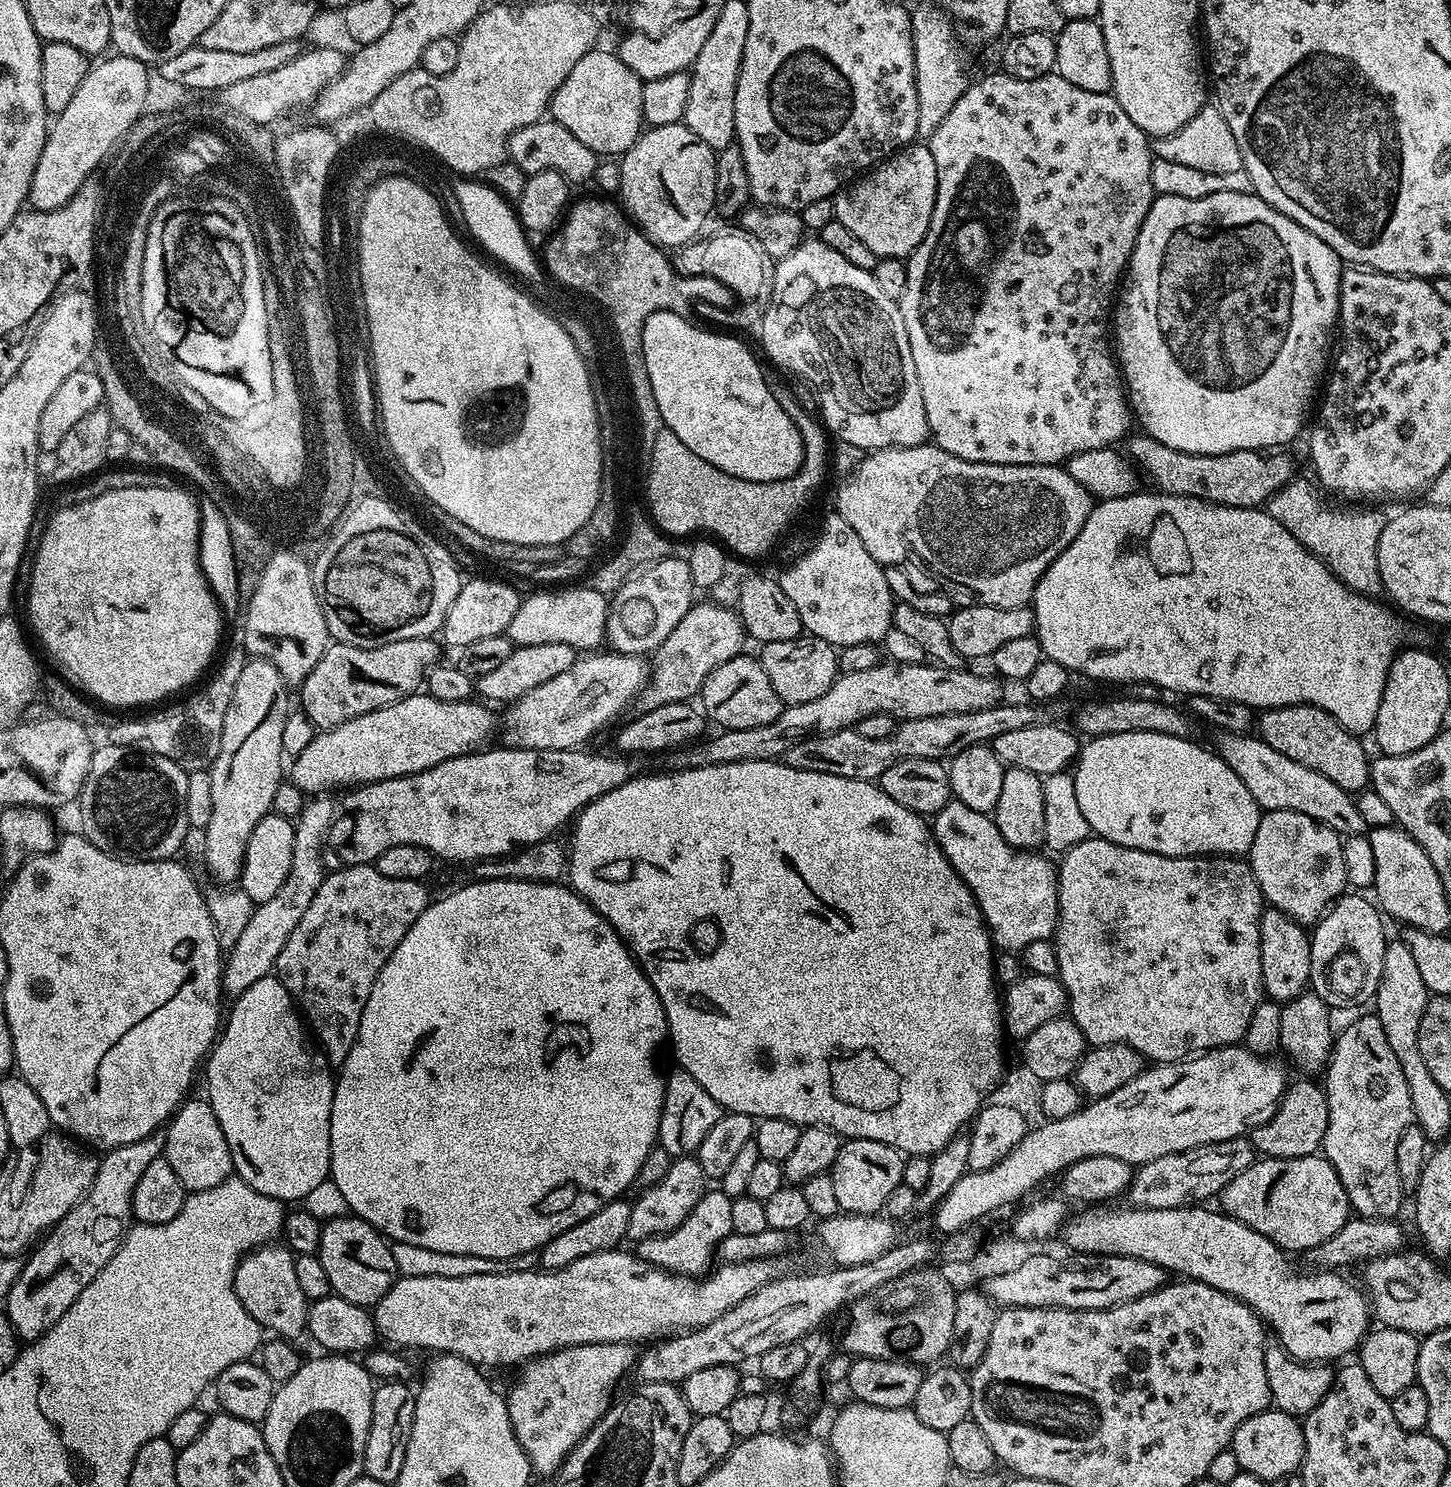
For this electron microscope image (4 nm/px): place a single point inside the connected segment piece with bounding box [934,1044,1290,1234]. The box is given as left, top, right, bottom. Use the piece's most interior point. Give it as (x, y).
(1213, 1096)

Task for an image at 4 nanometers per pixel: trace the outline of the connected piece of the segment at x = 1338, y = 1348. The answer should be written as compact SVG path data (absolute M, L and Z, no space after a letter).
M1092 1206L1071 1217L1062 1229L1062 1237L1076 1254L1097 1256L1129 1256L1142 1258L1162 1266L1165 1272L1180 1278L1200 1280L1228 1296L1243 1300L1256 1311L1269 1329L1276 1331L1275 1339L1288 1351L1289 1356L1305 1362L1333 1362L1347 1352L1355 1353L1369 1331L1370 1301L1359 1283L1350 1281L1336 1270L1292 1272L1292 1264L1284 1249L1270 1238L1258 1234L1250 1226L1238 1222L1223 1211L1211 1212L1208 1206L1189 1206L1154 1210L1123 1206Z

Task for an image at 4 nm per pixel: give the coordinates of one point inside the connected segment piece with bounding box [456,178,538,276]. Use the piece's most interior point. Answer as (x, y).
(495, 225)

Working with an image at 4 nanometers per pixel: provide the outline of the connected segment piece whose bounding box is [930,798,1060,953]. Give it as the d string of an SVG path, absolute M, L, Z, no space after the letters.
M955 798L936 813L930 827L942 854L946 854L950 866L954 866L974 894L997 949L1019 953L1030 942L1053 939L1060 918L1058 868L1047 860L1047 855L1011 848L989 813L970 810L970 806Z

